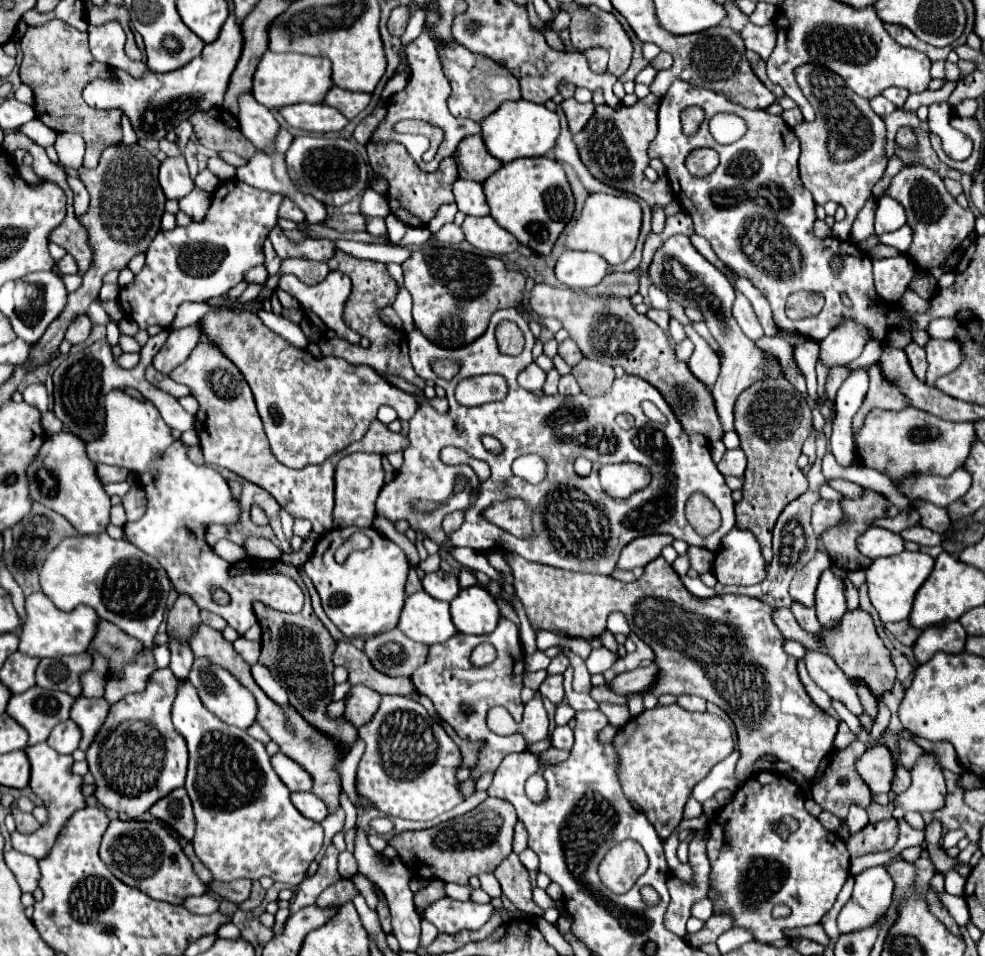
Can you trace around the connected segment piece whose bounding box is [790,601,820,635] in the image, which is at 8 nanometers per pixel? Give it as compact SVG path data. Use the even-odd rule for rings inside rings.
M792 601L790 609L792 609L796 621L800 621L800 627L802 627L802 629L806 629L806 631L812 633L812 635L818 635L818 633L820 633L820 621L818 621L818 617L816 617L814 607L804 607L804 605L800 605L798 601Z

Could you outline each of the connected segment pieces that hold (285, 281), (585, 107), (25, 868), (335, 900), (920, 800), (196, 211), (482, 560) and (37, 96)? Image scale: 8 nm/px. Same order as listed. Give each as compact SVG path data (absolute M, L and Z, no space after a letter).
M332 271L318 285L306 285L294 275L282 275L278 287L284 289L286 293L290 293L300 303L300 307L304 309L308 321L320 329L322 337L340 337L340 339L346 339L350 343L360 343L360 335L356 331L352 331L344 321L344 307L346 307L348 295L350 295L350 279L348 279L348 275L344 275L340 271Z
M566 99L560 105L568 117L568 125L572 133L580 133L580 129L584 129L584 125L588 123L588 119L594 115L594 103L578 103L576 99Z
M12 849L12 851L4 853L4 861L6 861L8 869L16 875L16 881L18 881L22 893L32 893L38 887L40 869L38 869L38 861L34 857Z
M340 879L338 883L330 885L328 889L324 889L320 893L320 897L316 899L316 907L326 909L326 907L340 907L348 901L352 901L352 897L358 893L358 889L354 887L354 883L350 879Z
M924 753L920 761L910 769L912 785L896 797L896 807L892 817L900 819L906 811L938 811L944 807L946 785L942 777L942 767L934 753Z
M194 189L192 193L188 193L186 197L180 199L180 209L192 219L192 221L202 221L208 213L208 199L210 199L210 193L202 191L202 189Z
M454 547L449 551L448 555L463 566L481 571L490 579L498 581L501 590L503 590L504 581L500 573L488 563L487 558L482 553L468 547Z
M52 19L38 29L28 29L20 39L24 53L20 65L22 83L30 85L34 91L34 111L36 117L56 133L78 133L86 141L84 167L92 169L98 165L104 147L122 141L120 109L92 109L82 99L82 89L92 79L114 79L114 69L92 59L88 49L88 33L82 33L60 19Z

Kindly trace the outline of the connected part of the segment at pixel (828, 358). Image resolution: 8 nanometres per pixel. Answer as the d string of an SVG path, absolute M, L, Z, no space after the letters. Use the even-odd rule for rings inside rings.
M848 319L844 325L838 325L822 343L820 343L820 359L828 367L846 365L860 357L864 345L868 343L864 325L856 325L856 321ZM848 335L848 337L844 337Z

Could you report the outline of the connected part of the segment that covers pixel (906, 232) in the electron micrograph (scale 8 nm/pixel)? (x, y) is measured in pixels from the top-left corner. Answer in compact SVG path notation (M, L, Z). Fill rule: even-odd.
M906 223L897 231L880 235L879 240L883 244L897 248L901 254L904 254L908 251L912 241L912 229Z

